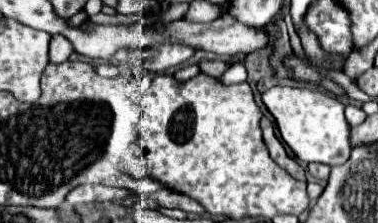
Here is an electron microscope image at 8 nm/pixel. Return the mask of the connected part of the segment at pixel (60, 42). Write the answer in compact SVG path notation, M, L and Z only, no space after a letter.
M61 35L51 37L51 49L49 49L51 63L63 63L69 59L71 53L73 53L73 45L65 37L61 37Z

